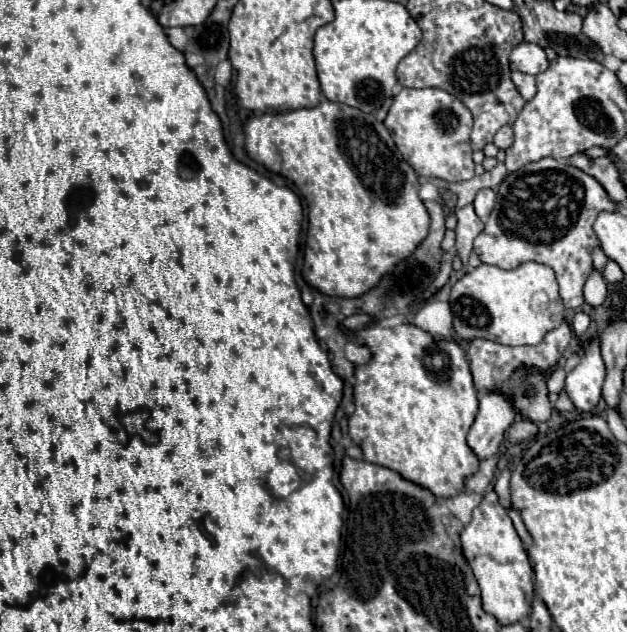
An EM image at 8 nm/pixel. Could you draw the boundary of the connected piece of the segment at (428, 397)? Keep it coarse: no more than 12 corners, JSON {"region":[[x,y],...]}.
{"region":[[367,315],[341,327],[363,459],[437,497],[479,459],[469,363],[455,341]]}

